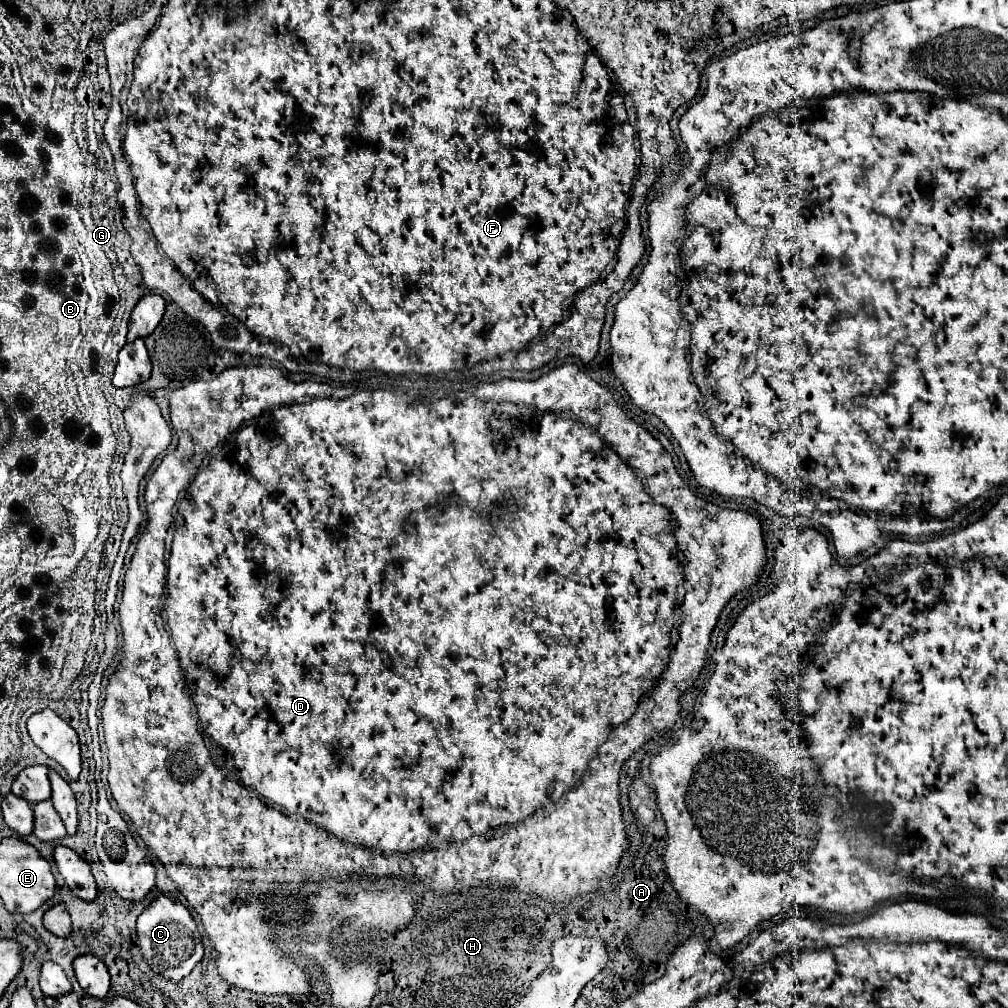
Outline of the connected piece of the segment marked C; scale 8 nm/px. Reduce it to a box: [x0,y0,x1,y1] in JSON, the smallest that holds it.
[137,895,203,983]

